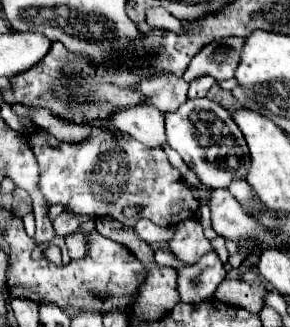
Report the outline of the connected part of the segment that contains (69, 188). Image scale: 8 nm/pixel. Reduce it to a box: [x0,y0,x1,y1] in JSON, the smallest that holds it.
[27,126,201,228]

